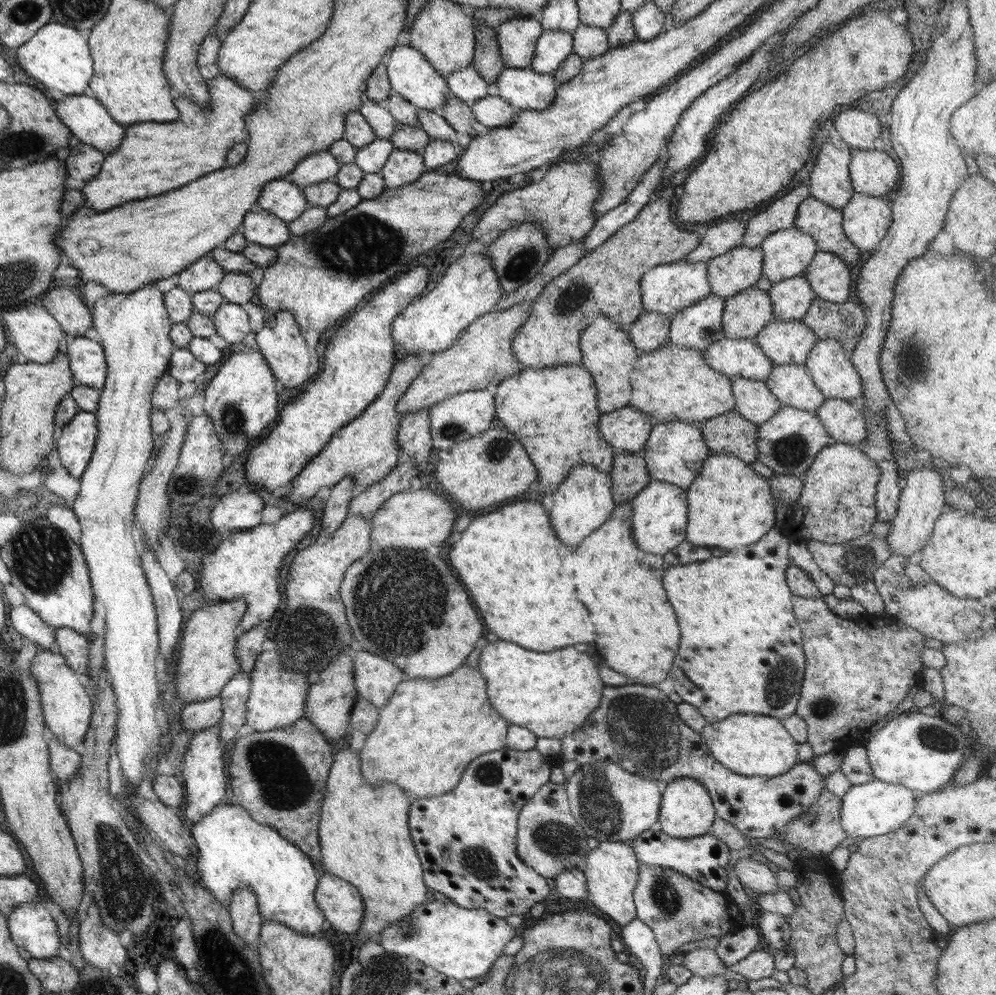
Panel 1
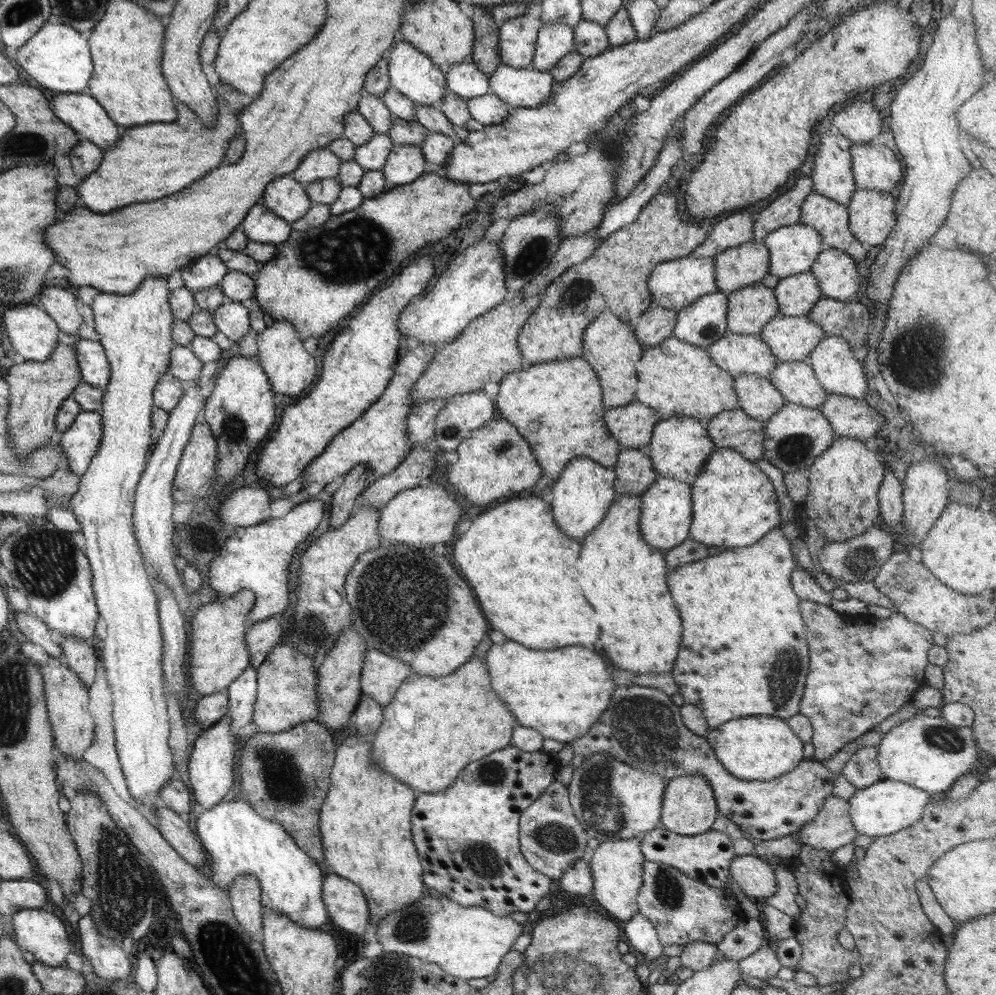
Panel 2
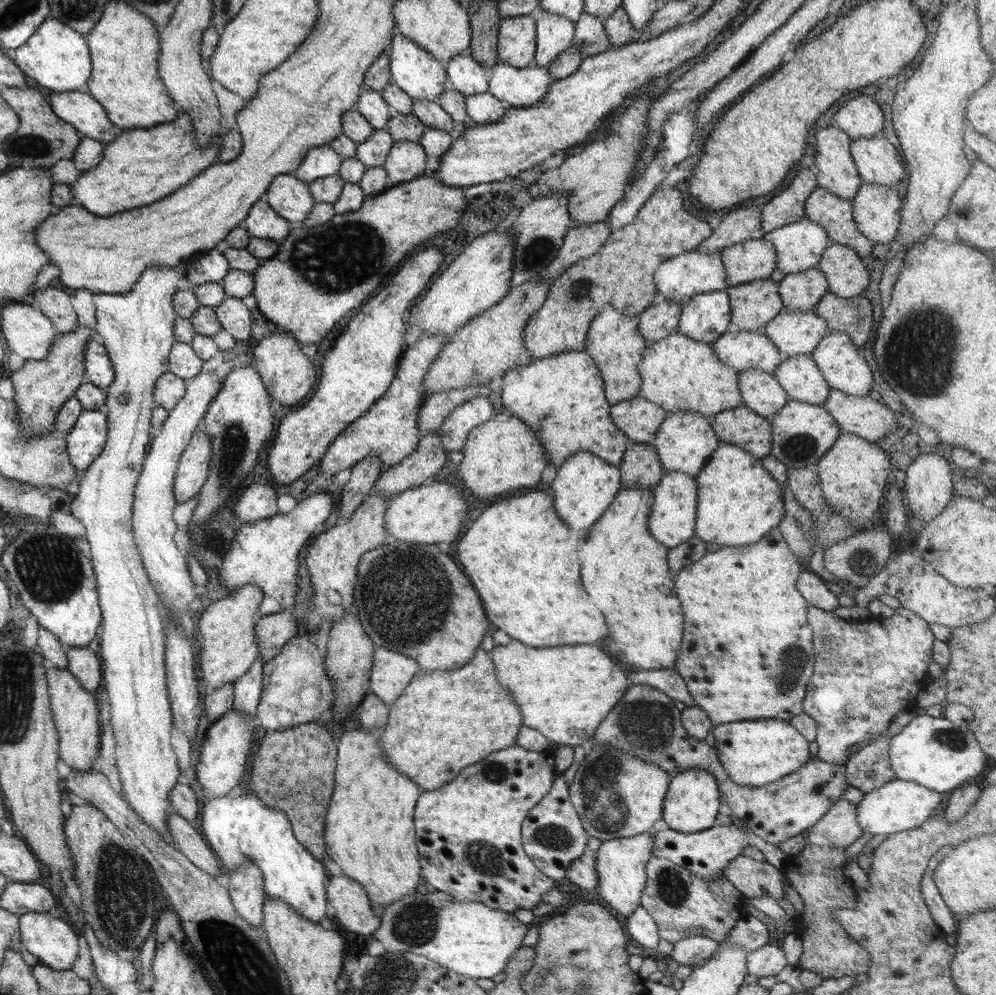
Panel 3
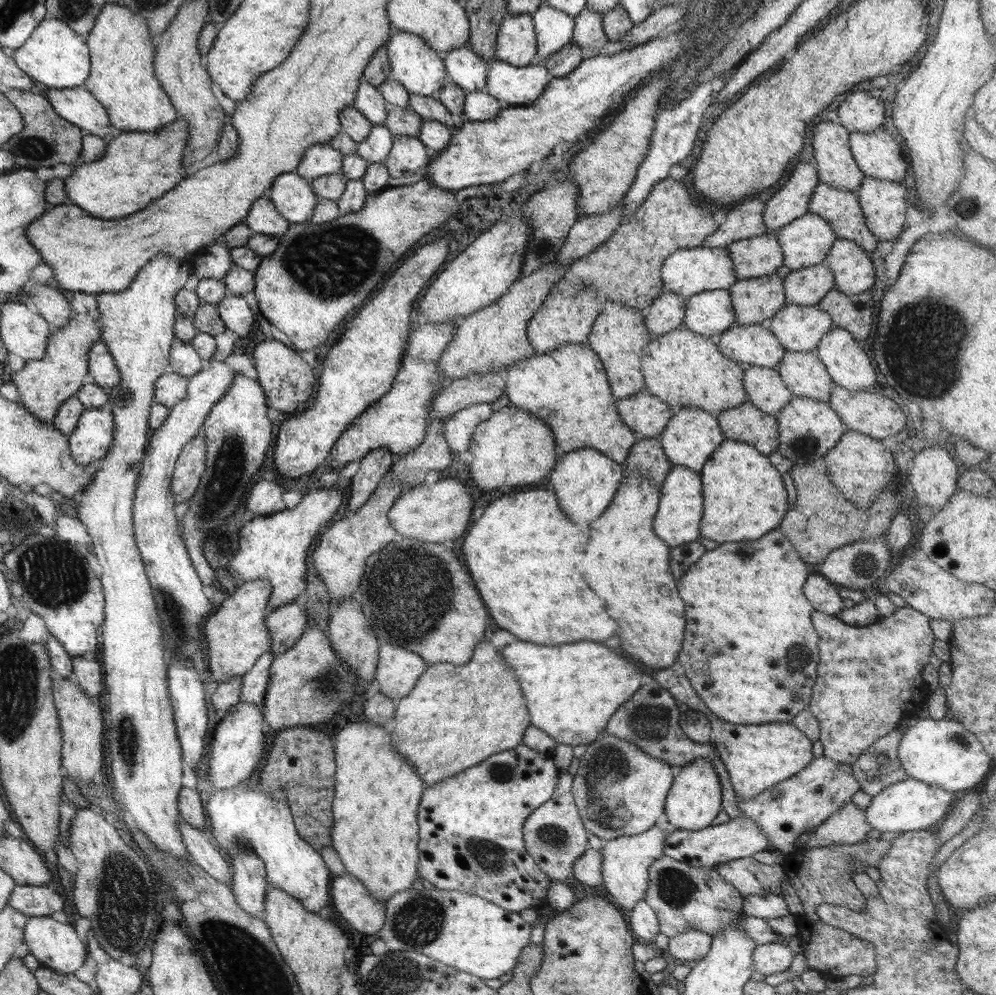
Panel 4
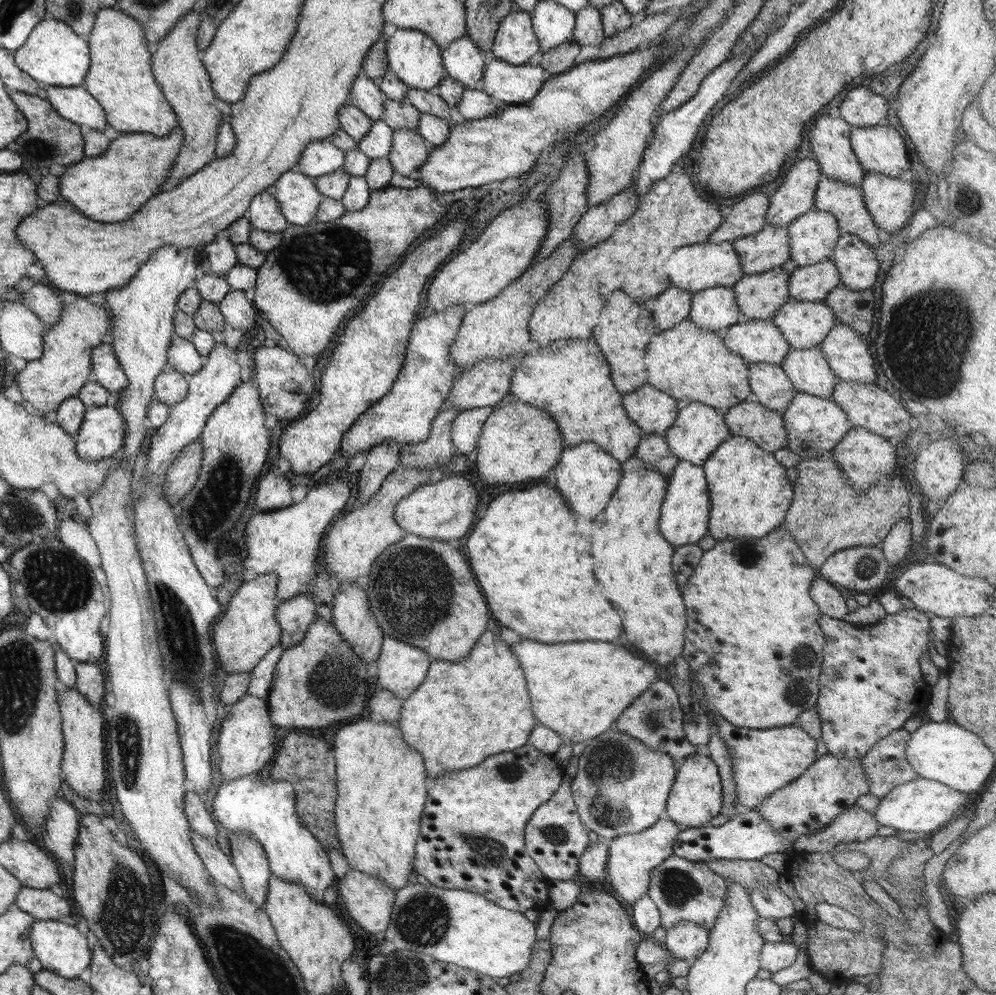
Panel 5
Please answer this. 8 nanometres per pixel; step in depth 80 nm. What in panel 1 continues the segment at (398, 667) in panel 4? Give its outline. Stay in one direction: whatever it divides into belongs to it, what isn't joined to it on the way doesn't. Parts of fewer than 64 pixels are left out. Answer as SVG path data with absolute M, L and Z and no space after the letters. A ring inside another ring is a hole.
M364 650L356 652L353 667L357 696L365 698L380 709L386 706L398 684L409 679L405 672L389 660L378 658L376 654Z

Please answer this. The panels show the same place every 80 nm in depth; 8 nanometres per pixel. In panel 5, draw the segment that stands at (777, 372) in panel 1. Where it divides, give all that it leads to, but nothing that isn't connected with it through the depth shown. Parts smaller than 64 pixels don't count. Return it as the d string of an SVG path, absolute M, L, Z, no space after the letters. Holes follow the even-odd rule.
M819 346L791 348L779 365L785 370L797 392L818 398L829 398L834 386L840 382Z

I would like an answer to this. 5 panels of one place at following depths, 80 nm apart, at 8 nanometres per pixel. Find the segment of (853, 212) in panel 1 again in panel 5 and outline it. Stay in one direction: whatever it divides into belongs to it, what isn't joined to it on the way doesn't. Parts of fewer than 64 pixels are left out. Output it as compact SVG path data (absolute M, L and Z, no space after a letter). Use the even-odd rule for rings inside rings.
M868 172L863 178L862 196L868 212L880 230L900 233L914 212L915 189L898 177Z

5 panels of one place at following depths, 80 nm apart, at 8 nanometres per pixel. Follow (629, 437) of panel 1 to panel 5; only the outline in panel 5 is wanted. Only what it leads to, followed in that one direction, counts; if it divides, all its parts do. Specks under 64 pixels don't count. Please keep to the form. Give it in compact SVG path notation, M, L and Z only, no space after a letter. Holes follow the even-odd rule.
M650 382L623 395L622 406L630 421L645 435L663 434L674 424L681 404Z

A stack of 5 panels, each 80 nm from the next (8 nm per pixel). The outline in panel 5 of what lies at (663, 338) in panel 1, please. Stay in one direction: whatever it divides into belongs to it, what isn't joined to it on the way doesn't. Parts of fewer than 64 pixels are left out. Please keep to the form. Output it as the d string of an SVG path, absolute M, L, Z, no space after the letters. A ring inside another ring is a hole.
M670 286L657 297L645 302L645 307L654 314L653 321L660 332L674 328L689 318L692 294L687 290Z

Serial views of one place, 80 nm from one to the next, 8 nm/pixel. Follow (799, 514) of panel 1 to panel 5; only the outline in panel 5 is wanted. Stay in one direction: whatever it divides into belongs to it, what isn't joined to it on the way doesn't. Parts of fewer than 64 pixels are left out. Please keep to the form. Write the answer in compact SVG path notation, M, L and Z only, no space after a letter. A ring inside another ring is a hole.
M858 427L851 429L842 441L831 451L834 462L844 472L848 485L860 493L866 493L876 481L891 474L898 463L896 448L884 436L876 435Z

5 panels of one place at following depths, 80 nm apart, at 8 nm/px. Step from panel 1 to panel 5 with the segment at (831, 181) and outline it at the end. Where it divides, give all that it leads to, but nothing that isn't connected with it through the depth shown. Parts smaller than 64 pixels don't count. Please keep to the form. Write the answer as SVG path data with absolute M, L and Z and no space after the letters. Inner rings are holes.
M822 115L814 120L808 140L824 176L844 184L861 186L867 172L852 150L851 128L842 117Z

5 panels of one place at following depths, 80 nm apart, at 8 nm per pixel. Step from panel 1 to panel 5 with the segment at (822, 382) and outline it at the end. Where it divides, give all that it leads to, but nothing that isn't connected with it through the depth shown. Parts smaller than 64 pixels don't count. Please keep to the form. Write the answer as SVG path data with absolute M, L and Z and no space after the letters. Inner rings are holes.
M838 322L819 347L839 380L872 384L876 380L876 359L872 358L868 343L866 336Z

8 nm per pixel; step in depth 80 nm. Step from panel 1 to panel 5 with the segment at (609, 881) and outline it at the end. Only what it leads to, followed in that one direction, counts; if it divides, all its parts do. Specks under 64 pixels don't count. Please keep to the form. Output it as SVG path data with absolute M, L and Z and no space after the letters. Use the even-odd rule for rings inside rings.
M660 819L653 827L642 832L623 834L608 841L609 855L606 861L606 875L610 876L610 886L612 886L616 895L620 897L622 904L627 902L632 905L649 892L651 870L673 855L673 842L679 832L680 828L673 820Z

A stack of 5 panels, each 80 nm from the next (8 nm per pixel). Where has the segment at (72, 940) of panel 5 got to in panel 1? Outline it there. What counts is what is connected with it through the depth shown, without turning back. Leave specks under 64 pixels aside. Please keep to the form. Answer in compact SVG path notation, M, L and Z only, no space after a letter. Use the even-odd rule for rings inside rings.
M28 902L16 906L7 916L13 941L28 950L33 958L50 960L59 957L60 938L50 913L40 902Z

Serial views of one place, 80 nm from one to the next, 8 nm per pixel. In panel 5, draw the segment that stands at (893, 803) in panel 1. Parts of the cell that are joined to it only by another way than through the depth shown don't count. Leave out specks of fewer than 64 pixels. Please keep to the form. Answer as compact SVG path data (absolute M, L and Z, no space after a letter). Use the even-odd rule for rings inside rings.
M918 777L900 786L895 786L888 794L879 798L873 815L876 822L882 826L929 836L958 816L968 804L971 804L968 793L958 792L945 784Z

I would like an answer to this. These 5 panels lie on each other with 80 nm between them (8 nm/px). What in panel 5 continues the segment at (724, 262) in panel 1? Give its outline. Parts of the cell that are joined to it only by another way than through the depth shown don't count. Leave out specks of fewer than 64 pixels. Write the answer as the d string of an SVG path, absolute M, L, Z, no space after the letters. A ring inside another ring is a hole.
M765 223L760 232L737 238L732 243L744 275L772 270L782 266L790 258L786 226Z

